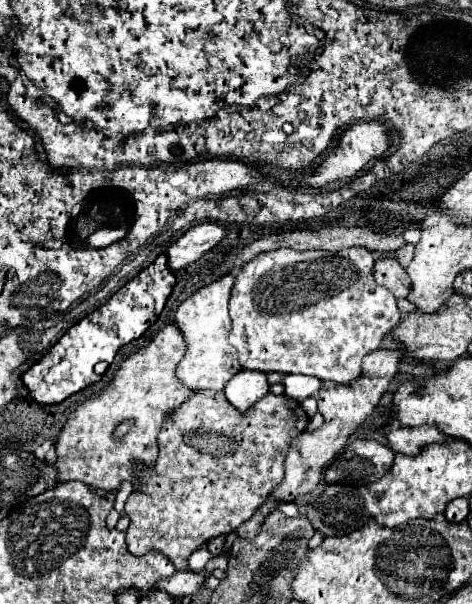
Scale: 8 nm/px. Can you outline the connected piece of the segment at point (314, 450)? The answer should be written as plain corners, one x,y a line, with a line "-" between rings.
400,348
400,350
376,350
376,352
370,352
362,360
362,374
360,374
360,378
356,378
352,384
322,382
322,388
318,390
316,400
318,400
318,412
324,416
324,424
320,428
312,430
312,432
304,432
304,434
296,436
290,442
288,456
286,456
286,462
284,462
284,468
286,468
284,480
268,494
268,500
252,514
252,518
248,522
240,524
234,530
236,538
246,538
246,540
254,538
260,532
260,526
264,524
264,518
270,512
274,512
280,502
294,502
298,496
312,492
320,484
322,474
336,460
336,456
342,452
348,436
358,428
358,424
362,424
374,412
378,400
382,398
384,390
388,388
392,376
398,370
402,354
404,354
404,348

